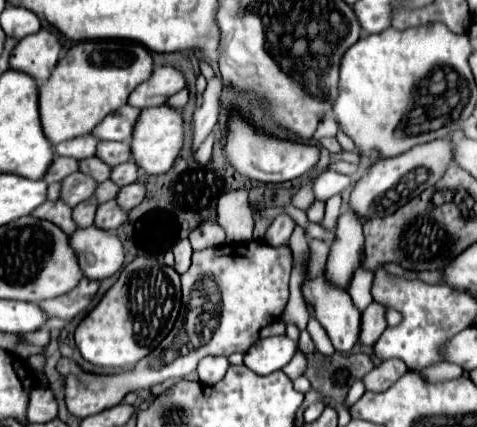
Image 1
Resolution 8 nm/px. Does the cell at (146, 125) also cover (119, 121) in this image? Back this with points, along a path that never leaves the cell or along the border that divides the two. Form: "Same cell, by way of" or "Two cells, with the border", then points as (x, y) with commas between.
Two cells, with the border (130, 142), (132, 140), (132, 137), (134, 137), (135, 124), (136, 121), (139, 119), (139, 116), (141, 115), (141, 110)

